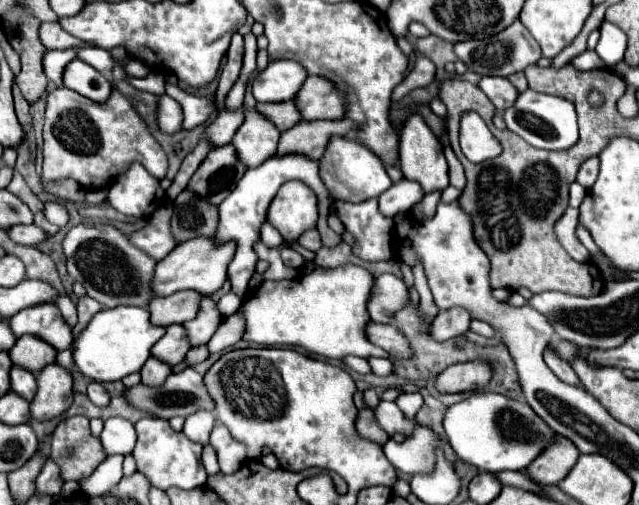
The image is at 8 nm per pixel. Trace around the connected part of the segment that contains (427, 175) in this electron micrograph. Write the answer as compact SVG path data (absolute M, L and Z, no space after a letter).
M412 115L404 131L400 131L400 169L406 179L420 183L424 193L442 191L448 187L448 165L442 153L442 143L434 137L434 133L428 129L426 123L422 123L422 117Z

